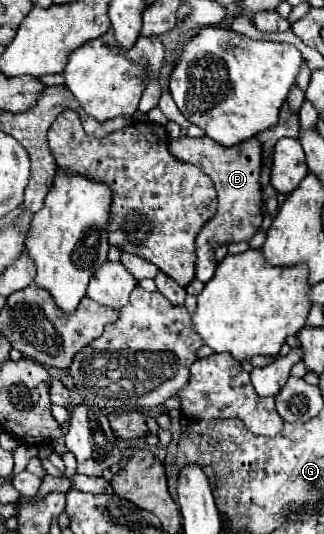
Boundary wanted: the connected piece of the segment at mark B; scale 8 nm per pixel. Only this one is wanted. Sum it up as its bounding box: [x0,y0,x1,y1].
[167,137,263,283]

